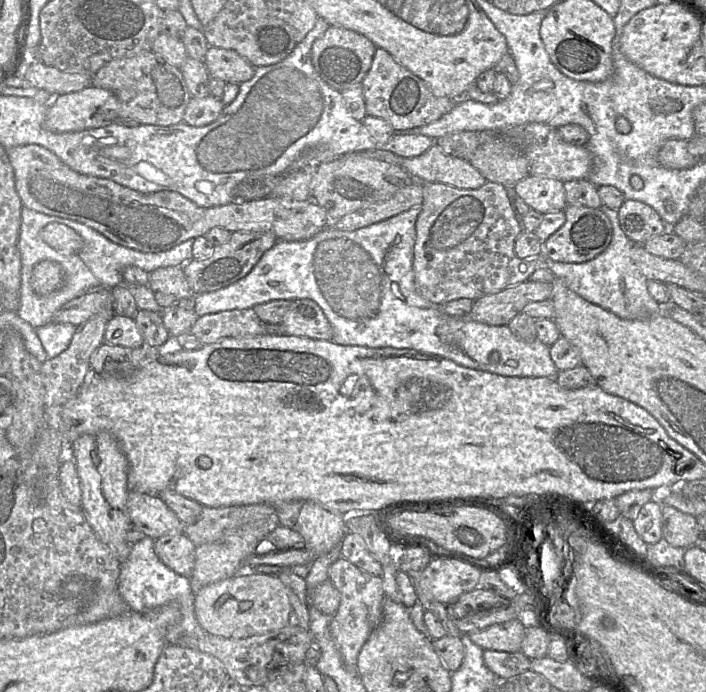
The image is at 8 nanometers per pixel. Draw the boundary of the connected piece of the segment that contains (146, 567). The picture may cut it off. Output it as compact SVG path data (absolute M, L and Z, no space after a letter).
M148 536L131 546L128 558L121 565L117 590L131 610L145 613L157 609L168 603L176 603L180 609L179 622L169 628L166 642L179 645L184 637L202 637L207 633L198 623L194 613L194 593L192 592L189 577L177 574L167 567L156 555L155 540Z

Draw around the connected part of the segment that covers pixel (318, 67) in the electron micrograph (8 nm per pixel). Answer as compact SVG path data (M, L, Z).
M330 26L314 41L311 60L319 77L331 88L344 90L362 82L369 71L376 46L364 35L340 26Z

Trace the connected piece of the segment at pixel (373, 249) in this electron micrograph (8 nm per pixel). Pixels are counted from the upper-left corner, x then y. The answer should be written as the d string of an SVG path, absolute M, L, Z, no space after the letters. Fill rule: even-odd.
M421 206L412 207L389 219L355 231L341 231L329 225L306 240L277 241L242 279L225 288L195 295L194 312L201 317L221 311L253 308L272 300L309 299L318 304L324 312L333 330L331 341L339 345L410 349L499 376L555 378L559 371L551 359L550 348L538 338L528 343L515 337L508 326L490 326L450 316L443 313L439 305L426 300L417 292L413 260L416 221L420 211ZM492 352L500 354L499 363L490 362Z

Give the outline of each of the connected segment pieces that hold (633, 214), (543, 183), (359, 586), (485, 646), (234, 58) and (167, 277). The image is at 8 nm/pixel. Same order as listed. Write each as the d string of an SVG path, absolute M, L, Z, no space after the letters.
M625 200L617 212L621 229L634 245L643 245L667 230L658 213L642 202Z
M529 175L512 188L514 195L542 215L563 211L567 206L564 183L556 179Z
M342 556L332 563L328 578L340 593L340 604L330 623L330 634L345 665L357 670L359 652L382 618L383 579L363 571Z
M518 620L493 624L481 631L470 633L473 643L483 650L499 652L520 652L526 628Z
M211 46L204 62L210 77L221 79L225 83L246 82L253 77L256 68L234 50Z
M182 266L158 268L149 274L149 287L160 307L179 306L182 299L190 299L193 294Z

